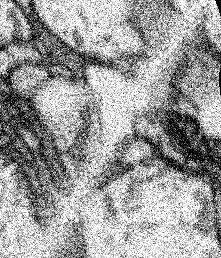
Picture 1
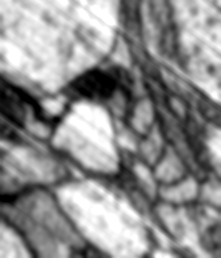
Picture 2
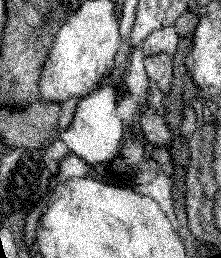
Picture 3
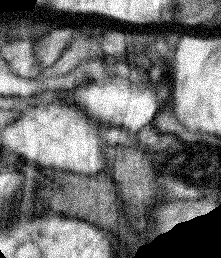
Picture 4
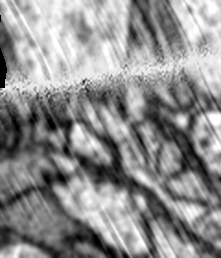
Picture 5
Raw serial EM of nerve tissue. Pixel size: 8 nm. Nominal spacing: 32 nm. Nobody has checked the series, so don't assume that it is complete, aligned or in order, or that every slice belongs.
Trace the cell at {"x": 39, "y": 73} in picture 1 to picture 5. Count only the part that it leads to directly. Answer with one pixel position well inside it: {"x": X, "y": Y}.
{"x": 170, "y": 161}

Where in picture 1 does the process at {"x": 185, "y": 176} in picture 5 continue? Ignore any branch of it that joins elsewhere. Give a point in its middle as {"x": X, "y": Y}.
{"x": 17, "y": 53}

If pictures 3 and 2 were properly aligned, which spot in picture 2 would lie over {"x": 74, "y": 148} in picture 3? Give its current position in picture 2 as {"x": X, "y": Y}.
{"x": 60, "y": 125}

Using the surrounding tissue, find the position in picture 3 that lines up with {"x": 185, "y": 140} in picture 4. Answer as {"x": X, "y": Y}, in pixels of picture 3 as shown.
{"x": 50, "y": 180}

